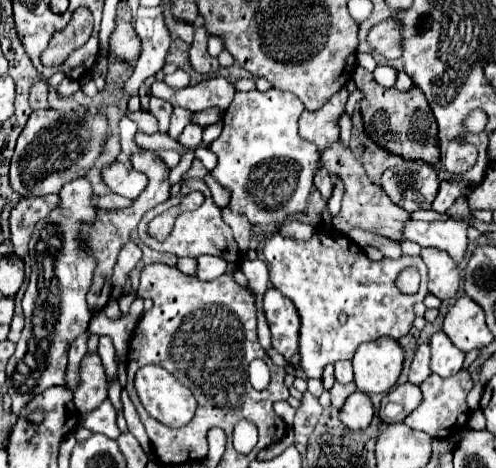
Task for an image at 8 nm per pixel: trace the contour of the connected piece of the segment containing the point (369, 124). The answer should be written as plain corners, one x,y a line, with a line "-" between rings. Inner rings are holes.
356,67
354,71
354,83
362,91
362,119
364,119
364,129
366,133
384,149
402,155
404,159
422,159
426,163
438,165
440,161
440,149
438,149
438,127
436,119
426,103
426,97
422,91
412,85
410,91
398,91
394,87
386,89
380,87
372,73
368,73
364,67

